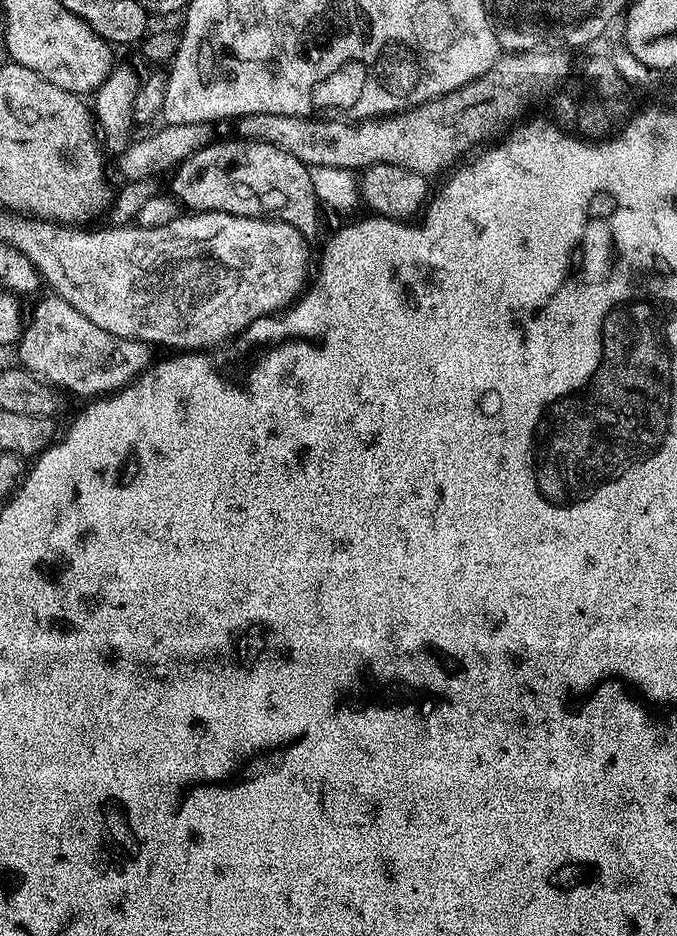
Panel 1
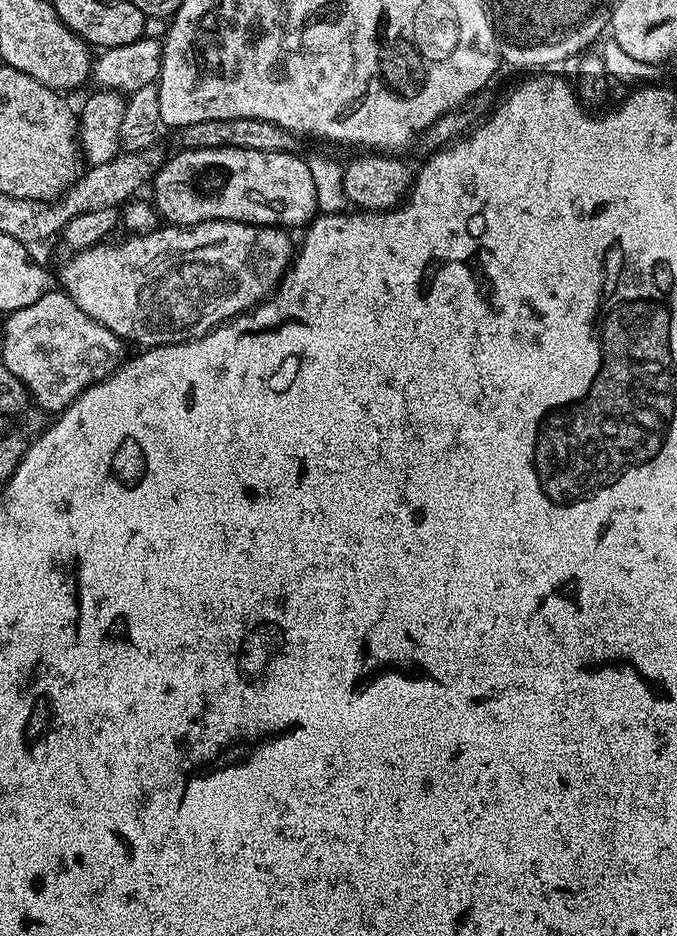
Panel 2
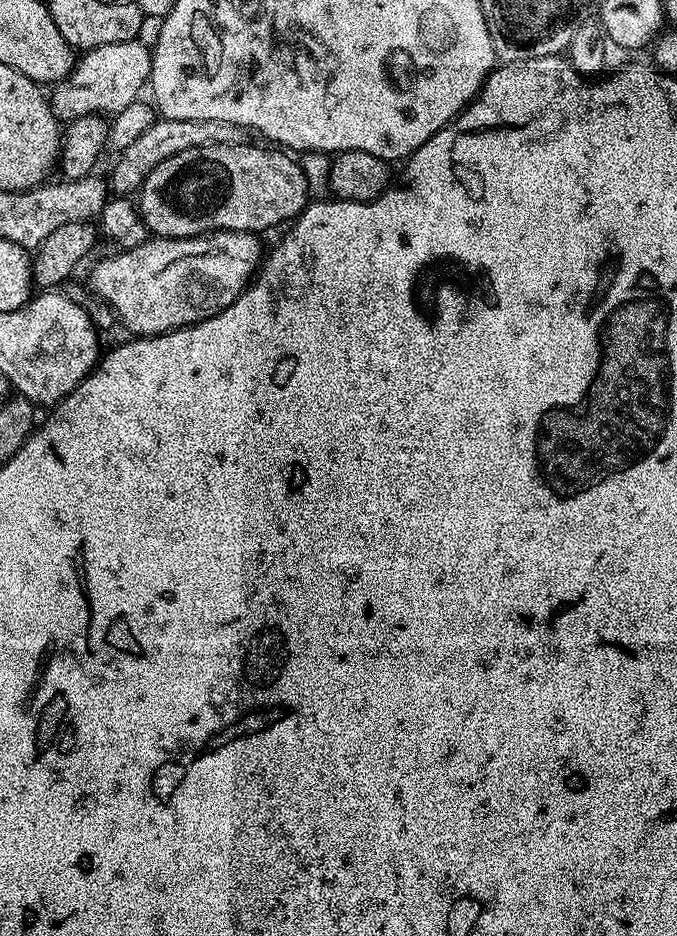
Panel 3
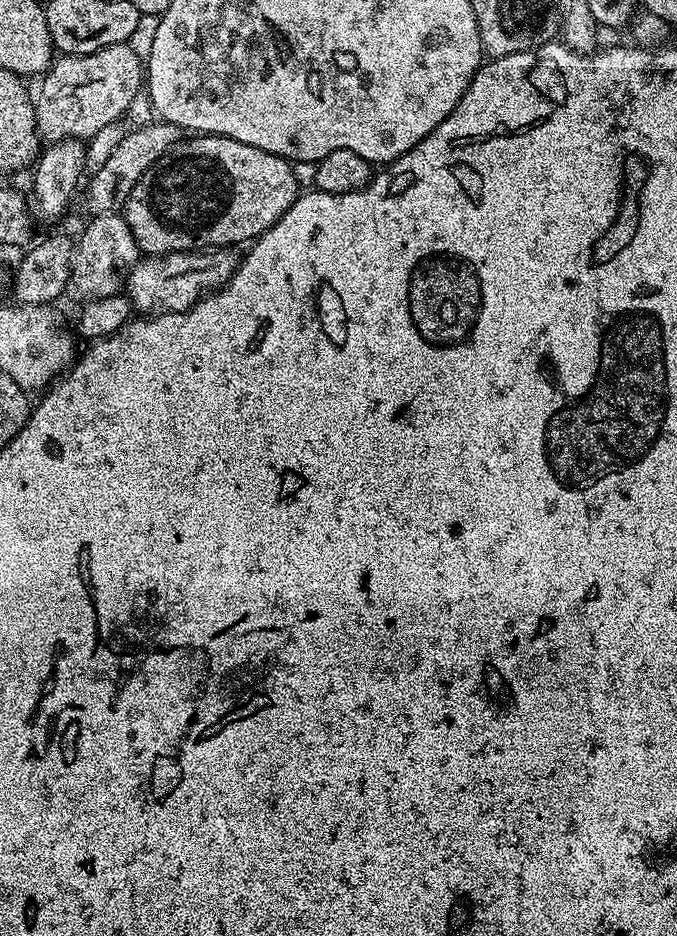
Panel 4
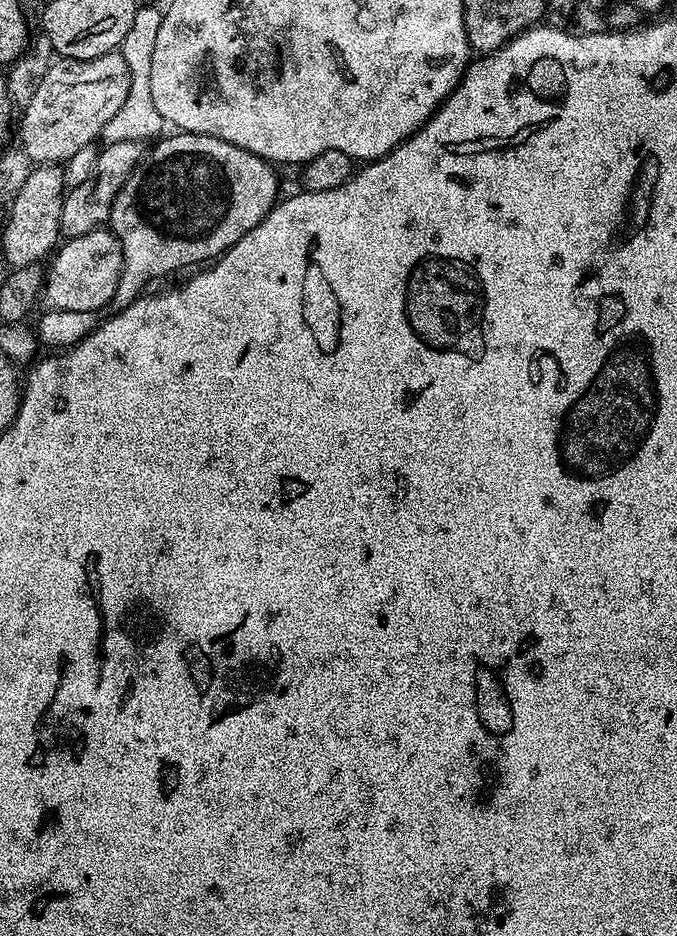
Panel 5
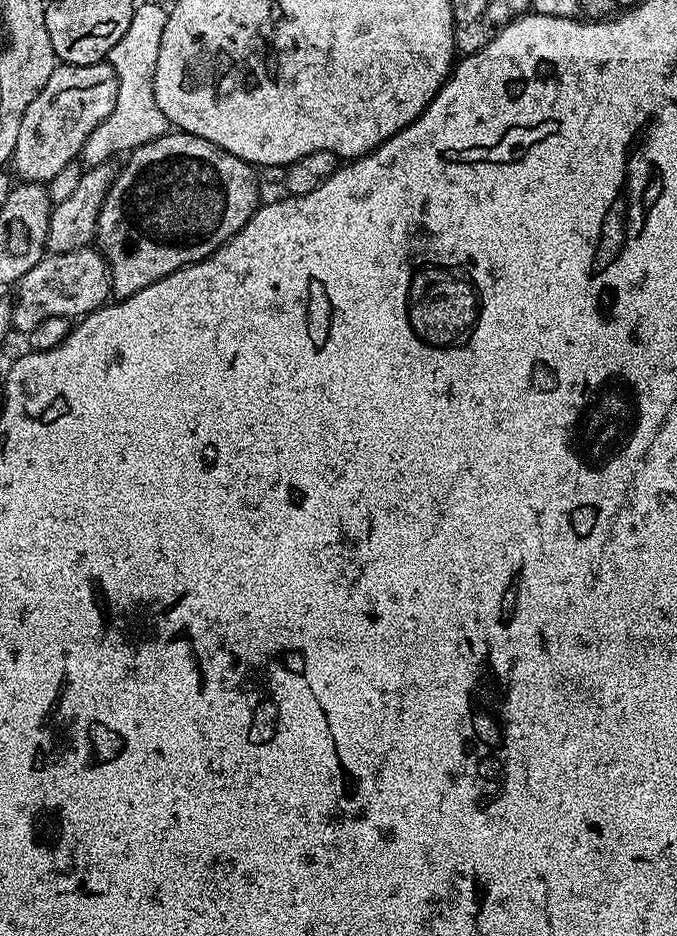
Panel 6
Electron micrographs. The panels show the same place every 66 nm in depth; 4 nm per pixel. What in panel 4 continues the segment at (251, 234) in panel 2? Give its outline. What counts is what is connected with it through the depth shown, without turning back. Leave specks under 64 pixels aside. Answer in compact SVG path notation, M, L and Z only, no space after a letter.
M226 247L194 252L165 252L153 255L151 258L137 259L136 263L131 265L126 272L126 295L132 301L133 309L140 314L152 314L157 310L184 312L188 308L193 308L202 296L207 296L209 292L214 292L223 284L228 283L238 263L238 256L232 252L235 251L231 247Z

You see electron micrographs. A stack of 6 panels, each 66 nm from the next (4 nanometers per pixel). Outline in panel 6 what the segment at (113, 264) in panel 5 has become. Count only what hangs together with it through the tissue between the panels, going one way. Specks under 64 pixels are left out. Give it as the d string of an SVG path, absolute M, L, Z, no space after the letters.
M92 246L70 250L66 254L46 254L20 279L16 290L12 305L13 329L17 333L31 334L39 324L46 322L52 316L63 316L65 318L76 316L75 318L83 318L88 313L96 311L97 308L104 307L110 296L108 266L104 263L104 257Z

